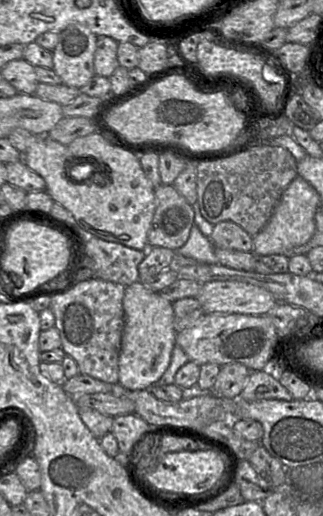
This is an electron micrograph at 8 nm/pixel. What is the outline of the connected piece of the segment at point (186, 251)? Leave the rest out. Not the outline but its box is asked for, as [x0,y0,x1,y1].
[175,202,220,264]

